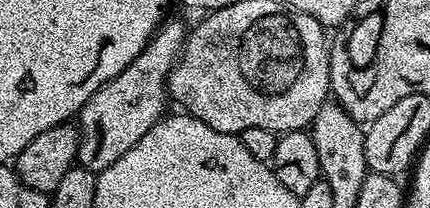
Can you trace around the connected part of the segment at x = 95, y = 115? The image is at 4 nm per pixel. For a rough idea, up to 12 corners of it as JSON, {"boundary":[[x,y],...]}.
{"boundary":[[189,31],[151,40],[79,110],[78,166],[125,157],[168,110]]}

